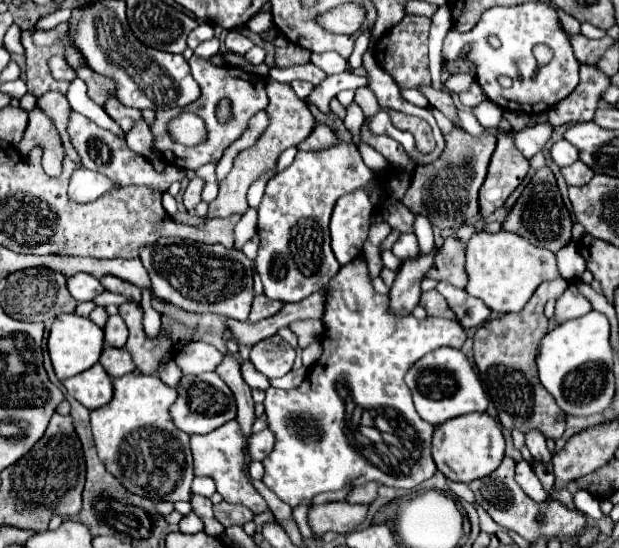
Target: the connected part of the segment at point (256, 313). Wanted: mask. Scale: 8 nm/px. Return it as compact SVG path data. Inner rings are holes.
M256 295L254 297L254 303L252 303L252 311L250 311L250 317L248 321L256 323L260 319L266 319L270 315L276 315L280 309L282 309L284 303L278 303L278 301L272 301L272 299L266 299L266 295Z

